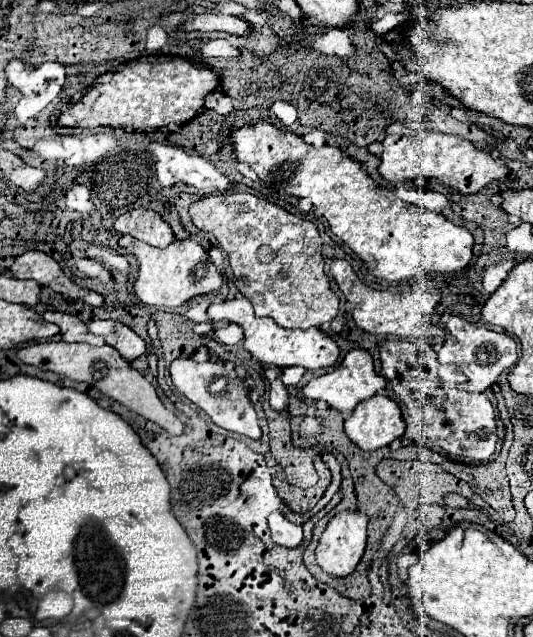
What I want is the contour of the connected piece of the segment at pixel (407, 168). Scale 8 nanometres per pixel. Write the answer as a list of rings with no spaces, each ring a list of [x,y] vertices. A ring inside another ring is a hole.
[[[392,122],[386,128],[386,138],[382,146],[384,152],[380,156],[378,172],[390,182],[416,180],[417,186],[417,178],[423,178],[423,181],[435,178],[462,194],[476,194],[490,182],[504,180],[510,174],[506,166],[500,166],[488,152],[478,150],[470,140],[444,132],[418,132],[402,126],[402,122]]]

